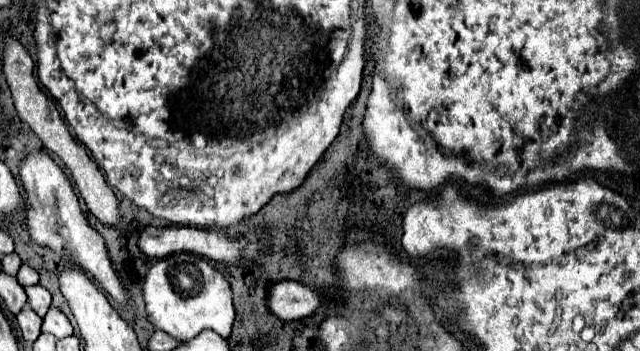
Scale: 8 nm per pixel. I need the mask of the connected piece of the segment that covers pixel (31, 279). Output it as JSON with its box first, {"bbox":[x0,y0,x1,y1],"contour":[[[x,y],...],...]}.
{"bbox":[16,265,38,287],"contour":[[[22,265],[22,267],[20,267],[20,271],[18,271],[18,275],[16,275],[16,279],[18,279],[18,283],[20,283],[22,287],[36,285],[36,283],[38,283],[38,273],[36,273],[32,267]]]}

